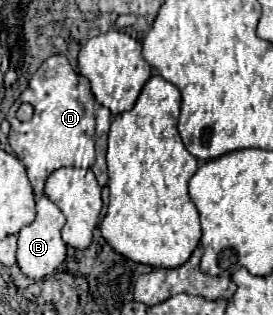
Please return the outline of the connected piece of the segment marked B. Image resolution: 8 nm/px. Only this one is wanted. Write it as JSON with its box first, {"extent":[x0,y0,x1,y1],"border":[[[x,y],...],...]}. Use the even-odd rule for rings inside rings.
{"extent":[16,197,66,281],"border":[[[42,197],[42,199],[36,201],[36,219],[34,219],[34,223],[30,223],[28,227],[24,227],[18,233],[16,259],[18,259],[20,271],[26,277],[30,277],[34,281],[40,281],[40,279],[52,275],[62,265],[62,261],[66,257],[66,243],[60,237],[60,231],[62,231],[64,223],[66,223],[66,217],[62,215],[62,211],[48,197]]]}

